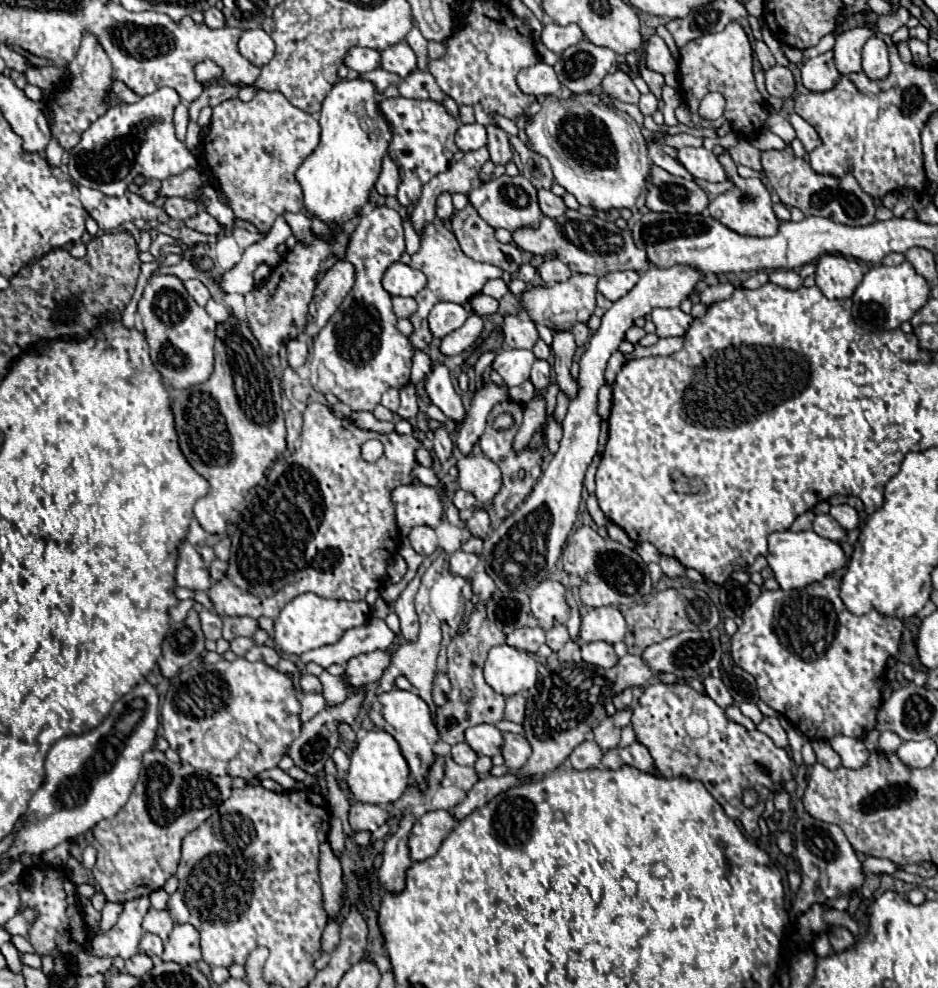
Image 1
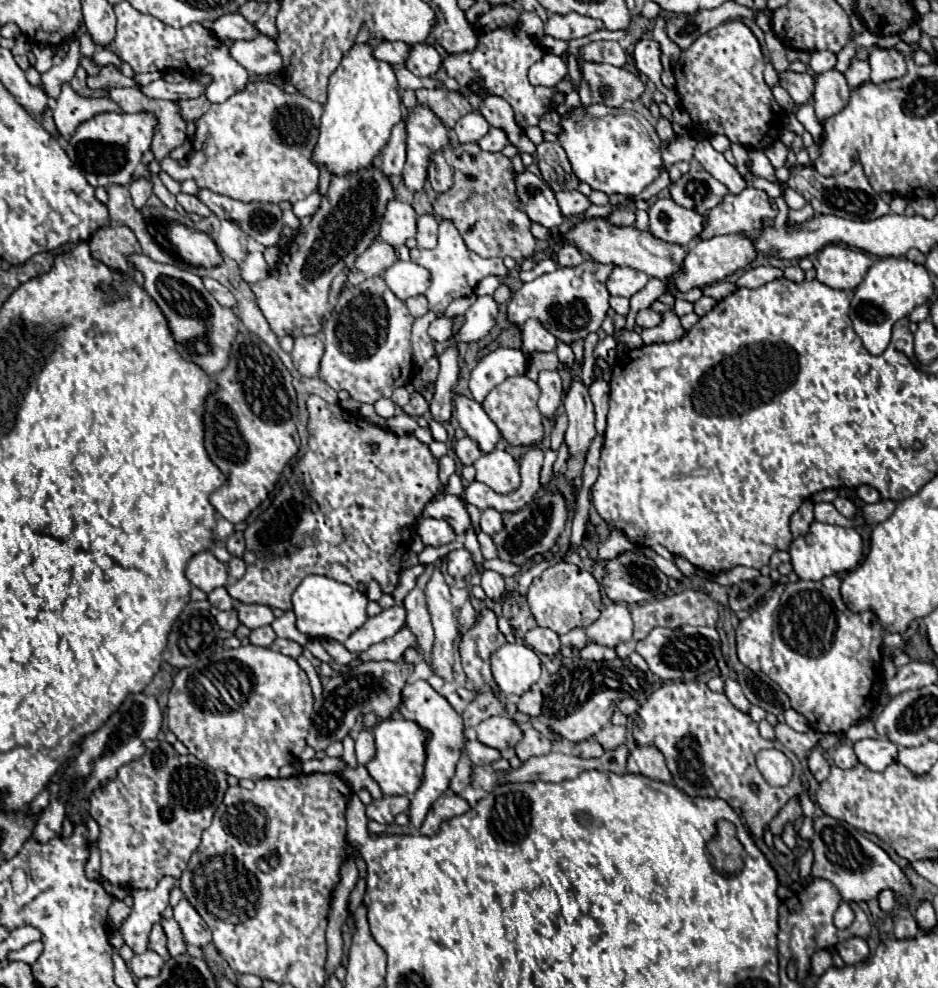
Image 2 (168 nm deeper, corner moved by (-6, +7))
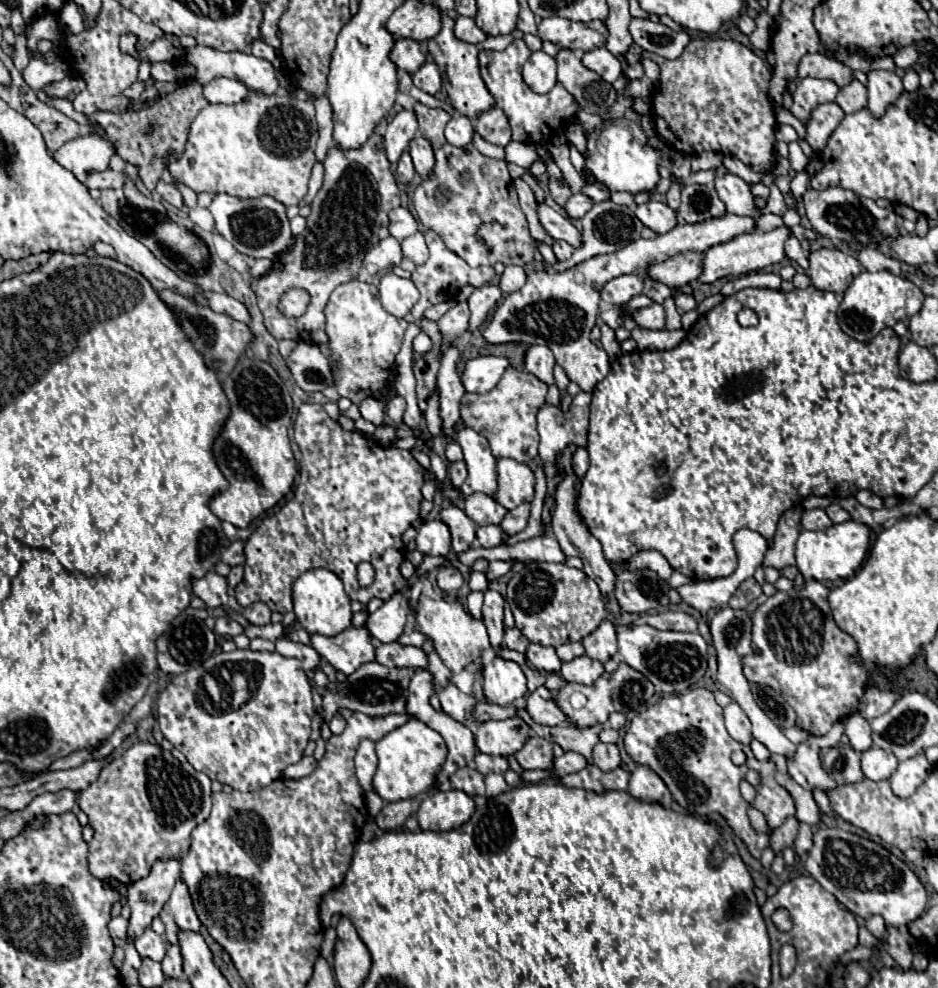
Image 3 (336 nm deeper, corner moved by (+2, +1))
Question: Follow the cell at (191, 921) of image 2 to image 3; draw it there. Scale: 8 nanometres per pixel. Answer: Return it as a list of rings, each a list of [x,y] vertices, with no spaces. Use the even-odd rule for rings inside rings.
[[[180,880],[176,882],[176,886],[172,890],[172,896],[170,896],[166,906],[172,912],[174,922],[182,932],[198,932],[200,930],[202,924],[196,918],[196,912],[192,908],[192,900],[188,896],[188,888],[184,886],[184,882],[180,882]]]

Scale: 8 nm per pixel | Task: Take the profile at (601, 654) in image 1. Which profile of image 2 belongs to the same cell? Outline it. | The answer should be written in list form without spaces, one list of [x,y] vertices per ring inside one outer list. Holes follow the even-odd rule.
[[[588,642],[588,646],[582,648],[582,650],[578,652],[578,656],[580,656],[582,660],[594,660],[594,662],[600,662],[600,660],[614,660],[614,658],[616,658],[616,652],[614,652],[612,648],[606,648],[606,646]]]

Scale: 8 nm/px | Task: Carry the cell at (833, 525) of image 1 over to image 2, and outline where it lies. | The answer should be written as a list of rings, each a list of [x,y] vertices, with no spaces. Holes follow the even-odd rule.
[[[820,502],[814,506],[814,520],[826,524],[838,524],[838,526],[852,526],[852,520],[844,518],[830,502]]]

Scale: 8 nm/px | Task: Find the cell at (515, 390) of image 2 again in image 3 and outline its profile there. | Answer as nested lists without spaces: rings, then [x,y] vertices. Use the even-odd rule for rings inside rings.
[[[508,368],[494,390],[486,394],[464,394],[460,402],[462,422],[472,426],[484,438],[488,438],[492,454],[496,458],[512,458],[516,462],[530,462],[538,454],[538,432],[536,432],[536,410],[546,400],[548,386],[526,370],[518,372]]]

